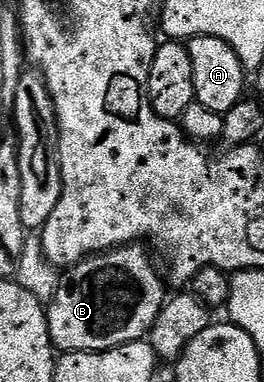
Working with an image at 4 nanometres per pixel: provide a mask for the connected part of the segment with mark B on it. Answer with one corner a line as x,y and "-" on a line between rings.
125,245
102,251
69,267
59,276
56,292
46,303
48,332
57,352
109,351
127,343
139,343
151,332
166,302
165,280
152,268
153,256
144,245

